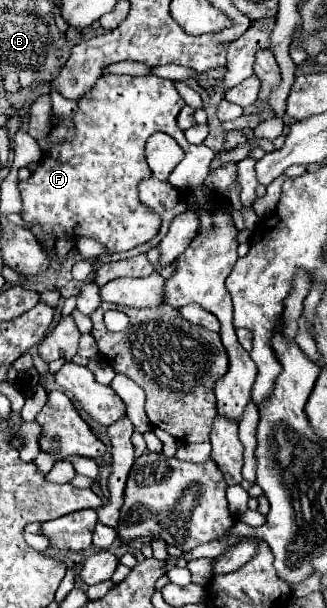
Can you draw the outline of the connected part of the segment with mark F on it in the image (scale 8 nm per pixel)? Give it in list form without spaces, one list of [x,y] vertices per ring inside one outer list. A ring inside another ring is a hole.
[[[102,75],[96,85],[82,95],[78,101],[78,109],[72,117],[74,123],[74,139],[64,143],[54,143],[50,149],[44,151],[38,167],[30,173],[26,181],[18,181],[22,211],[20,217],[26,221],[26,227],[38,237],[40,243],[58,241],[58,239],[76,239],[76,237],[92,237],[96,239],[108,255],[130,251],[152,237],[158,235],[162,219],[138,199],[138,183],[152,175],[146,157],[144,157],[144,143],[152,133],[164,131],[166,135],[174,137],[184,151],[184,159],[176,165],[170,173],[168,183],[176,189],[196,189],[204,183],[214,153],[206,145],[190,145],[184,139],[182,129],[176,123],[180,109],[186,105],[184,99],[178,95],[174,81],[162,79],[156,75]]]

